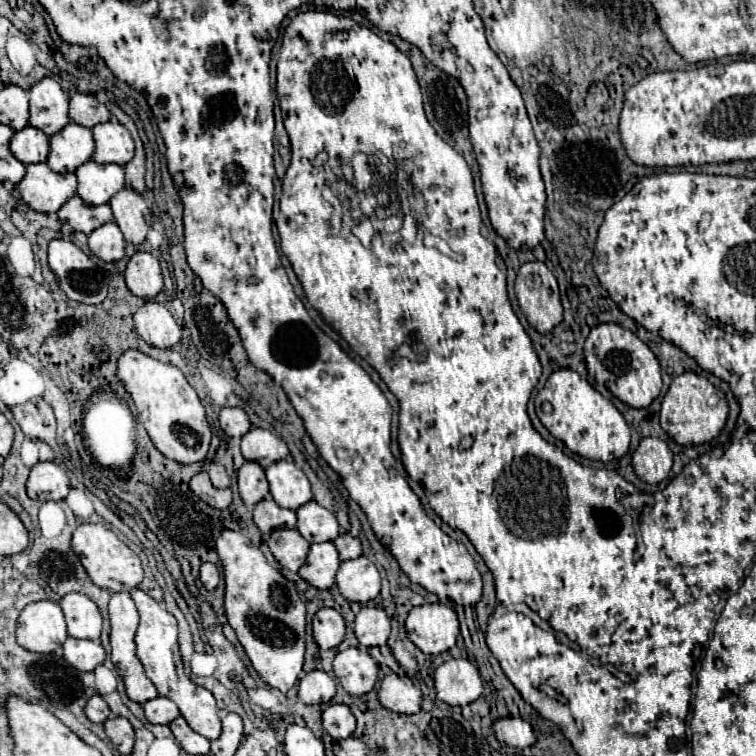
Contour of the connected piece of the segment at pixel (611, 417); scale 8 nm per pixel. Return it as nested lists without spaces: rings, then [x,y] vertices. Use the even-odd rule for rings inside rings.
[[[559,369],[551,373],[545,387],[535,397],[535,407],[537,407],[537,417],[541,419],[545,429],[555,439],[563,441],[569,451],[585,459],[607,463],[621,459],[629,451],[629,425],[625,423],[623,415],[609,399],[597,393],[587,383],[587,379],[583,379],[579,373],[571,369]],[[543,401],[549,401],[553,405],[553,415],[545,415],[541,411]]]

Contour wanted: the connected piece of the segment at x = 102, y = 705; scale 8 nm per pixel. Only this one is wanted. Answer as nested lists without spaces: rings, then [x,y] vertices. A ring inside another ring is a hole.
[[[93,695],[85,705],[85,715],[91,723],[105,723],[111,717],[111,711],[101,695]]]

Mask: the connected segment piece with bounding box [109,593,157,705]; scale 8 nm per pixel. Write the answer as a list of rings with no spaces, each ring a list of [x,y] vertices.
[[[115,593],[109,601],[109,621],[111,621],[111,661],[117,665],[117,673],[123,677],[125,683],[125,691],[129,695],[131,701],[143,705],[149,699],[157,697],[157,689],[155,685],[147,679],[141,661],[135,655],[135,631],[139,625],[139,617],[137,617],[137,607],[133,605],[133,599],[129,597],[129,593]]]

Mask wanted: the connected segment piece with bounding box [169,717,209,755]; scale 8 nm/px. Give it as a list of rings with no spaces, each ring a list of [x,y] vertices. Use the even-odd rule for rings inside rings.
[[[183,717],[173,719],[169,723],[169,727],[171,727],[171,731],[183,751],[187,751],[189,755],[209,755],[209,739],[195,733]]]

